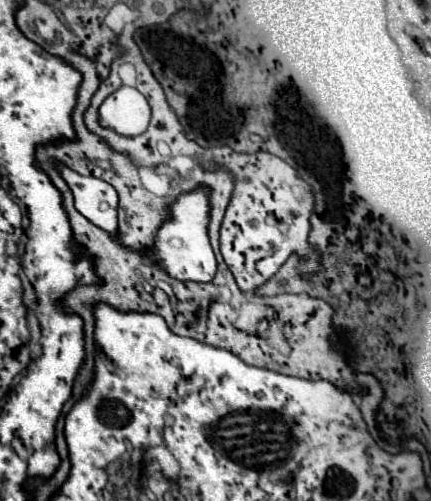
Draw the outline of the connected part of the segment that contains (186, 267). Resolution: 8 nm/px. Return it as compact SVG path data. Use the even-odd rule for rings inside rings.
M200 185L192 191L180 193L176 201L170 203L170 217L158 227L154 235L154 243L148 249L142 249L140 255L158 265L166 275L178 281L194 281L194 283L210 283L216 275L216 257L208 239L208 223L210 223L210 193L212 189Z

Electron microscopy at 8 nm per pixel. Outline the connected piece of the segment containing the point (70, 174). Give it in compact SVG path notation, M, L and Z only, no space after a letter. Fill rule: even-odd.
M60 167L62 177L74 193L76 209L100 229L106 229L110 237L118 239L118 195L112 185L96 177L82 177L66 167Z

